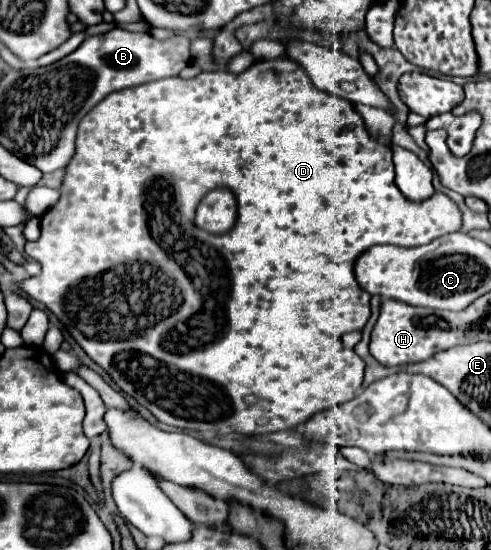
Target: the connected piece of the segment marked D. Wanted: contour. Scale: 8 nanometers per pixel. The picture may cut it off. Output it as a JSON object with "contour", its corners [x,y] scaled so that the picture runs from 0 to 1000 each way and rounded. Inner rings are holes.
{"contour":[[[570,102],[558,109],[525,109],[493,135],[407,131],[387,145],[358,138],[301,149],[293,156],[228,167],[196,189],[159,229],[155,276],[134,302],[122,364],[81,396],[86,429],[73,440],[53,440],[53,462],[86,480],[86,498],[77,505],[49,509],[45,527],[69,545],[94,553],[94,560],[114,571],[171,640],[200,665],[208,665],[261,720],[301,742],[318,764],[371,782],[432,782],[444,789],[481,785],[501,793],[546,789],[607,775],[656,745],[717,727],[721,713],[737,698],[741,658],[721,636],[697,633],[692,618],[705,604],[737,600],[754,575],[754,535],[741,531],[721,509],[721,473],[762,444],[802,444],[827,451],[859,447],[892,429],[937,418],[937,407],[937,382],[904,353],[888,349],[864,367],[827,364],[802,335],[798,273],[766,258],[741,236],[741,218],[725,204],[721,189],[648,164],[607,113],[587,102]],[[436,342],[464,342],[485,367],[481,411],[460,425],[428,425],[395,407],[399,375],[411,356]],[[318,484],[334,498],[318,498]],[[501,716],[525,716],[530,735],[505,738],[493,727]]]}

